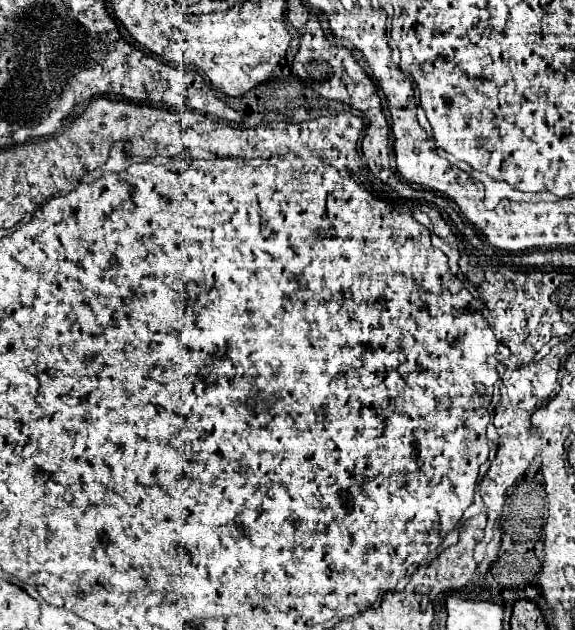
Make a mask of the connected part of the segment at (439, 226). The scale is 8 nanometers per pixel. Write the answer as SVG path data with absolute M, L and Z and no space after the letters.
M421 205L420 209L429 216L434 227L434 233L442 238L452 235L449 224L441 217L437 209L428 205Z

